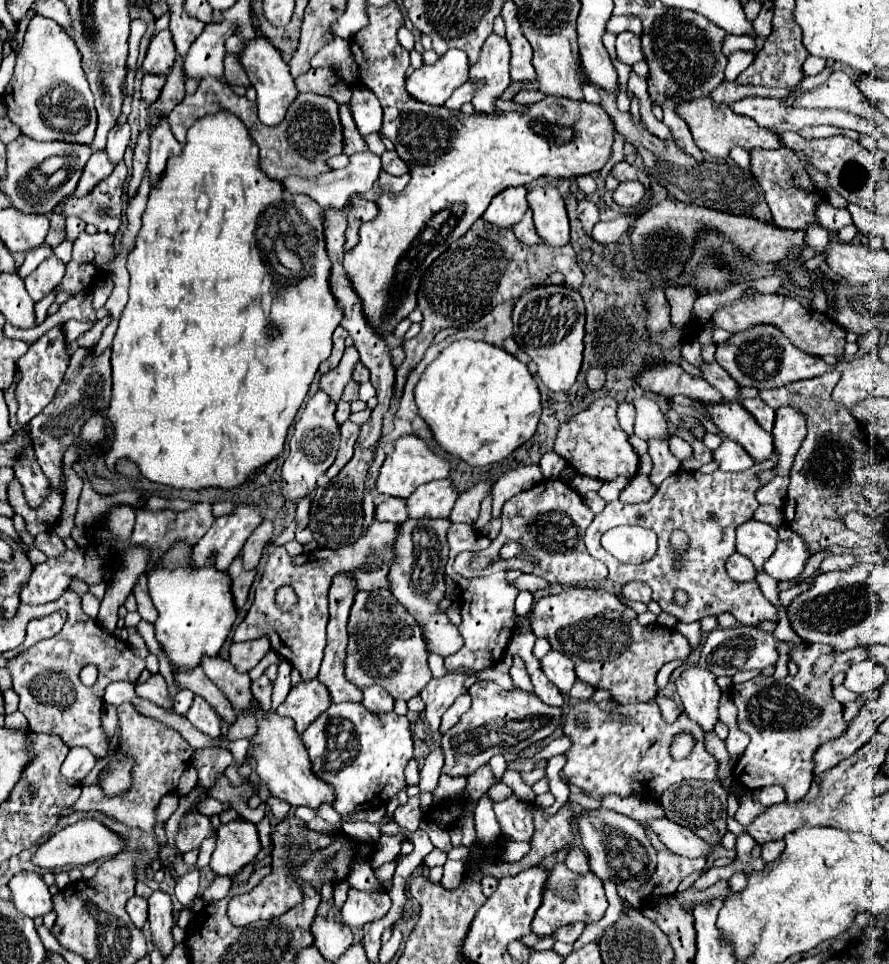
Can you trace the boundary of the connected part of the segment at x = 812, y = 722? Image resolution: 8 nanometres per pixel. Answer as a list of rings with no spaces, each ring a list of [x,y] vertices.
[[[788,642],[788,648],[788,656],[798,666],[796,676],[786,676],[782,680],[756,676],[748,682],[732,686],[732,700],[738,708],[738,728],[750,736],[750,746],[734,766],[734,780],[748,790],[778,784],[786,790],[786,798],[796,802],[808,792],[814,778],[814,752],[822,744],[842,736],[846,730],[846,722],[842,720],[842,704],[832,694],[832,676],[845,673],[854,662],[862,662],[870,654],[866,648],[854,648],[838,654],[832,670],[820,678],[814,678],[810,672],[814,660],[824,652],[832,652],[834,648],[808,642]]]

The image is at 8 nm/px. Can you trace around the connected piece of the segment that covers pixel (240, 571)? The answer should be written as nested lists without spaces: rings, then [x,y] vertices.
[[[236,556],[234,564],[230,564],[228,574],[232,576],[232,594],[234,594],[234,602],[238,608],[244,606],[250,586],[254,582],[254,578],[258,576],[258,570],[252,568],[250,572],[246,572],[246,568],[242,568],[242,556]]]

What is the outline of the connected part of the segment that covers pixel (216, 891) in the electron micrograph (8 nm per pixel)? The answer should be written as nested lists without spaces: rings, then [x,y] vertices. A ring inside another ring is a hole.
[[[218,876],[210,884],[210,888],[202,894],[202,898],[204,898],[206,904],[210,904],[210,902],[216,902],[216,900],[222,900],[228,894],[228,890],[230,890],[230,878],[228,876]]]

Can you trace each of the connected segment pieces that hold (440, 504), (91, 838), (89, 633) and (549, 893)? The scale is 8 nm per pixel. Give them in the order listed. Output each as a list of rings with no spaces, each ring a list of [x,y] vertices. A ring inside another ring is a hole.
[[[448,478],[422,484],[408,498],[410,518],[448,518],[456,498],[458,492],[454,492],[454,484],[450,484]]]
[[[84,818],[78,820],[66,828],[62,828],[60,832],[56,832],[54,836],[50,836],[34,854],[34,864],[42,866],[42,868],[62,868],[62,866],[84,866],[90,862],[96,862],[100,858],[108,858],[108,856],[116,856],[126,848],[126,840],[116,834],[114,830],[106,828],[104,824],[100,824],[94,818]]]
[[[68,588],[68,592],[64,596],[60,596],[58,600],[52,602],[54,610],[66,610],[68,612],[68,620],[64,624],[64,628],[58,632],[58,636],[54,638],[46,638],[40,640],[36,646],[20,652],[16,658],[12,658],[8,662],[8,670],[12,674],[12,682],[14,682],[14,692],[20,696],[20,712],[26,716],[28,726],[34,732],[48,732],[48,734],[56,734],[60,736],[68,746],[84,746],[88,748],[96,758],[104,758],[108,754],[108,738],[106,732],[100,724],[100,708],[104,706],[104,688],[114,682],[114,680],[128,680],[128,682],[136,682],[140,672],[146,668],[144,660],[134,656],[134,652],[126,646],[126,642],[118,640],[116,636],[104,632],[102,628],[98,628],[94,618],[88,618],[84,614],[84,610],[80,608],[80,594],[76,594],[74,590]],[[86,664],[94,664],[98,668],[98,680],[94,686],[84,686],[80,676],[80,670]]]
[[[556,864],[550,872],[546,890],[544,890],[544,900],[542,906],[538,908],[534,920],[532,920],[532,932],[540,936],[550,936],[556,928],[570,924],[570,922],[598,922],[608,908],[606,896],[604,896],[604,884],[598,880],[598,876],[590,874],[574,874],[566,864]]]

